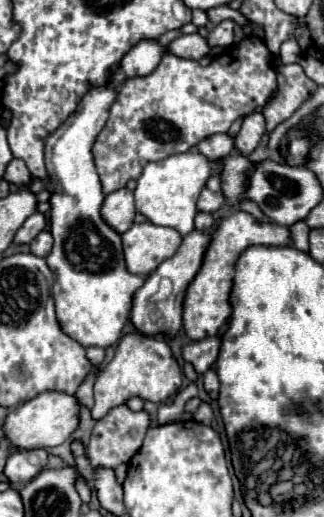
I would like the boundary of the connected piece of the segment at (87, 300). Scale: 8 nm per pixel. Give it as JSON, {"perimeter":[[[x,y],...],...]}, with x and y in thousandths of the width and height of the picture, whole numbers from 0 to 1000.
{"perimeter":[[[432,77],[414,85],[364,132],[315,166],[290,166],[247,193],[235,217],[210,224],[136,275],[142,309],[142,368],[154,379],[154,453],[167,460],[160,487],[142,495],[142,511],[167,530],[160,573],[173,584],[173,615],[198,646],[247,662],[259,673],[309,669],[333,673],[377,650],[377,634],[395,623],[407,573],[444,549],[438,534],[401,530],[383,511],[370,453],[340,441],[315,414],[315,360],[284,317],[284,271],[321,248],[340,205],[358,193],[364,170],[420,147],[457,147],[481,135],[512,93],[488,77]]]}

